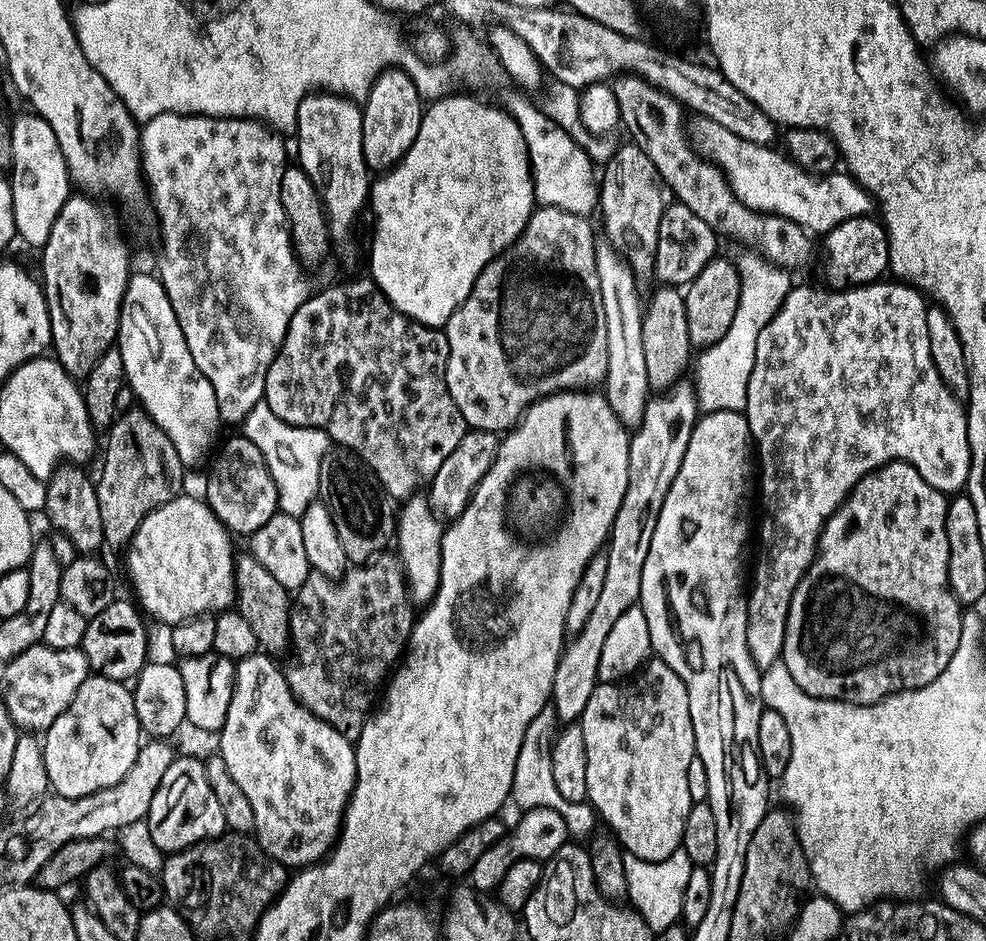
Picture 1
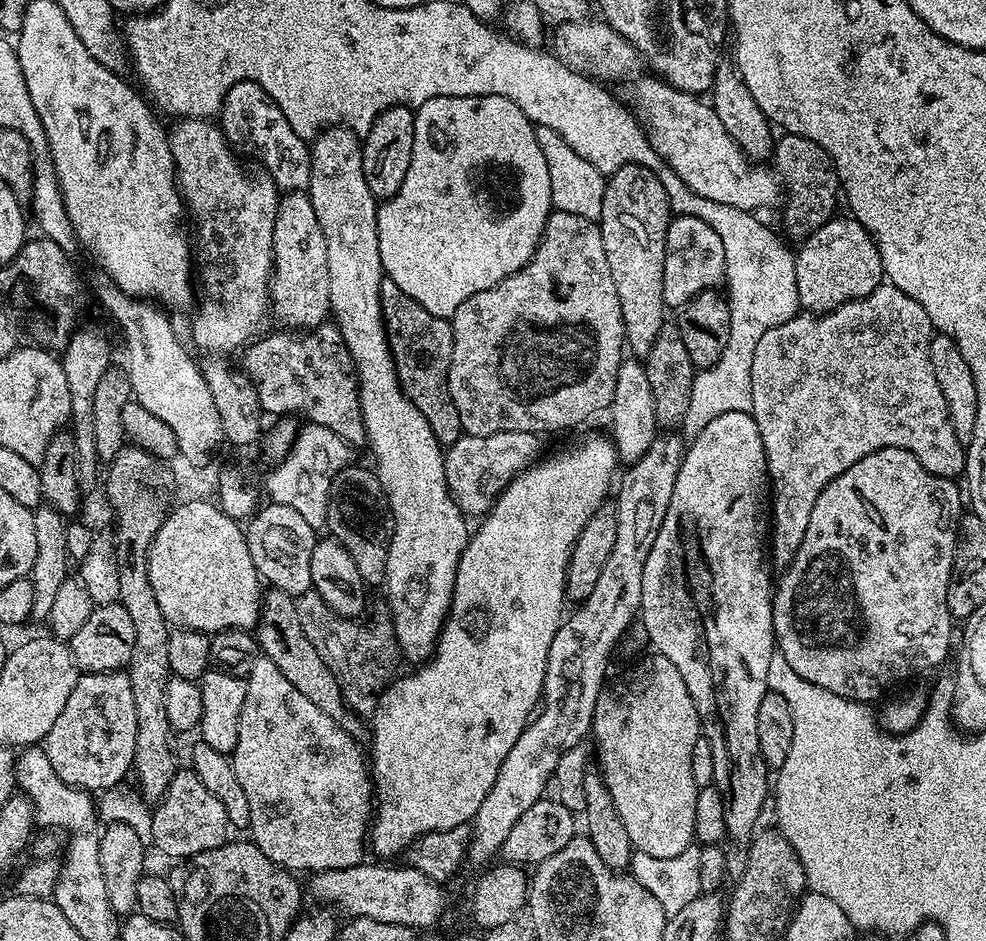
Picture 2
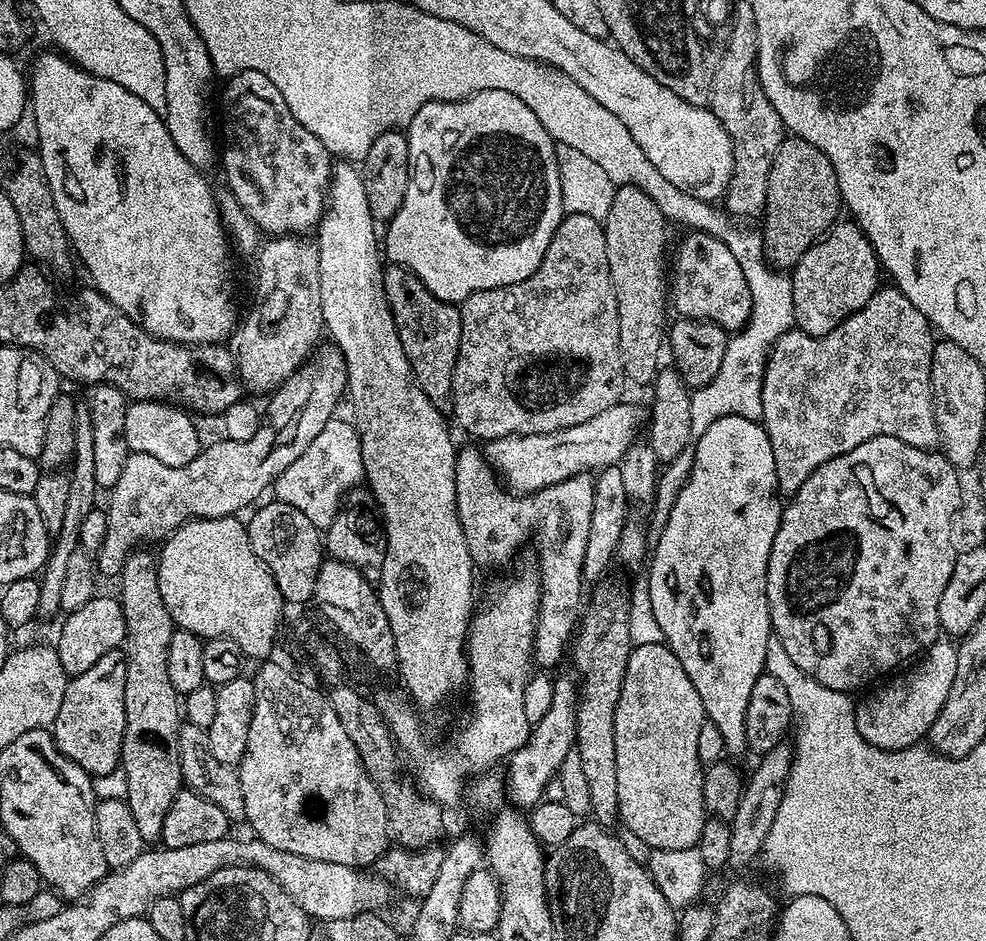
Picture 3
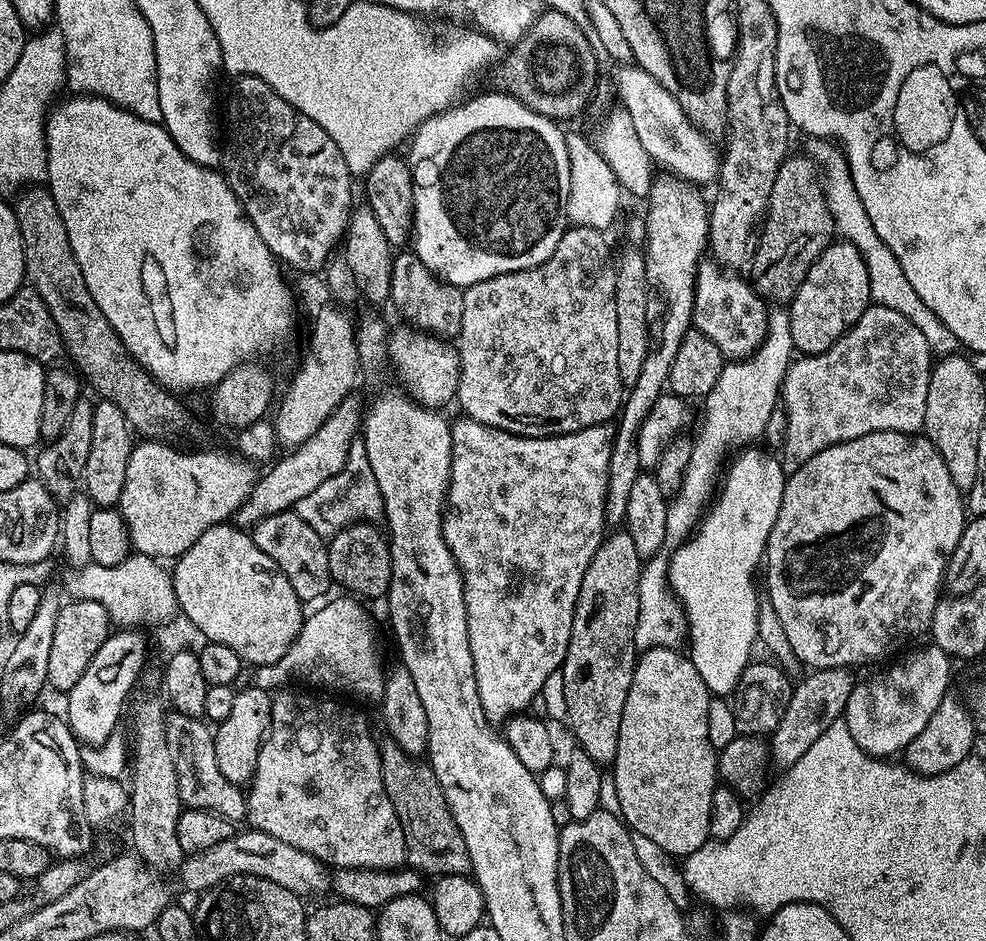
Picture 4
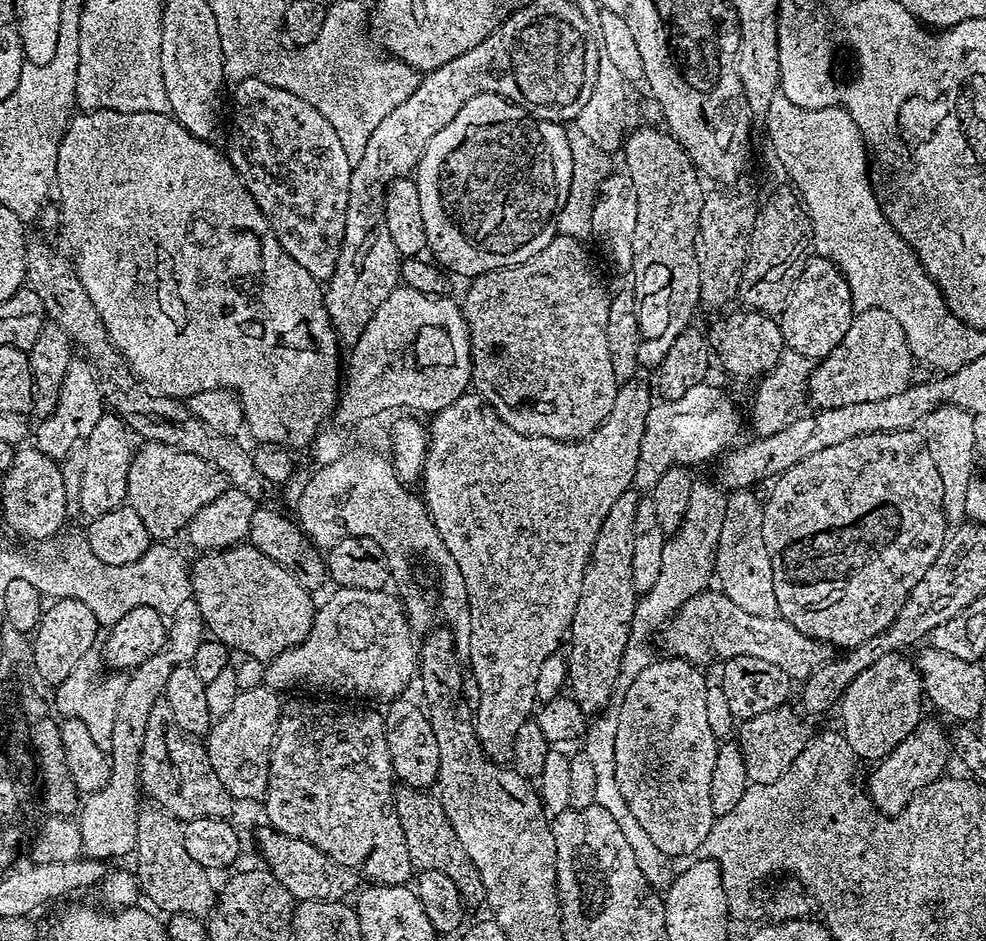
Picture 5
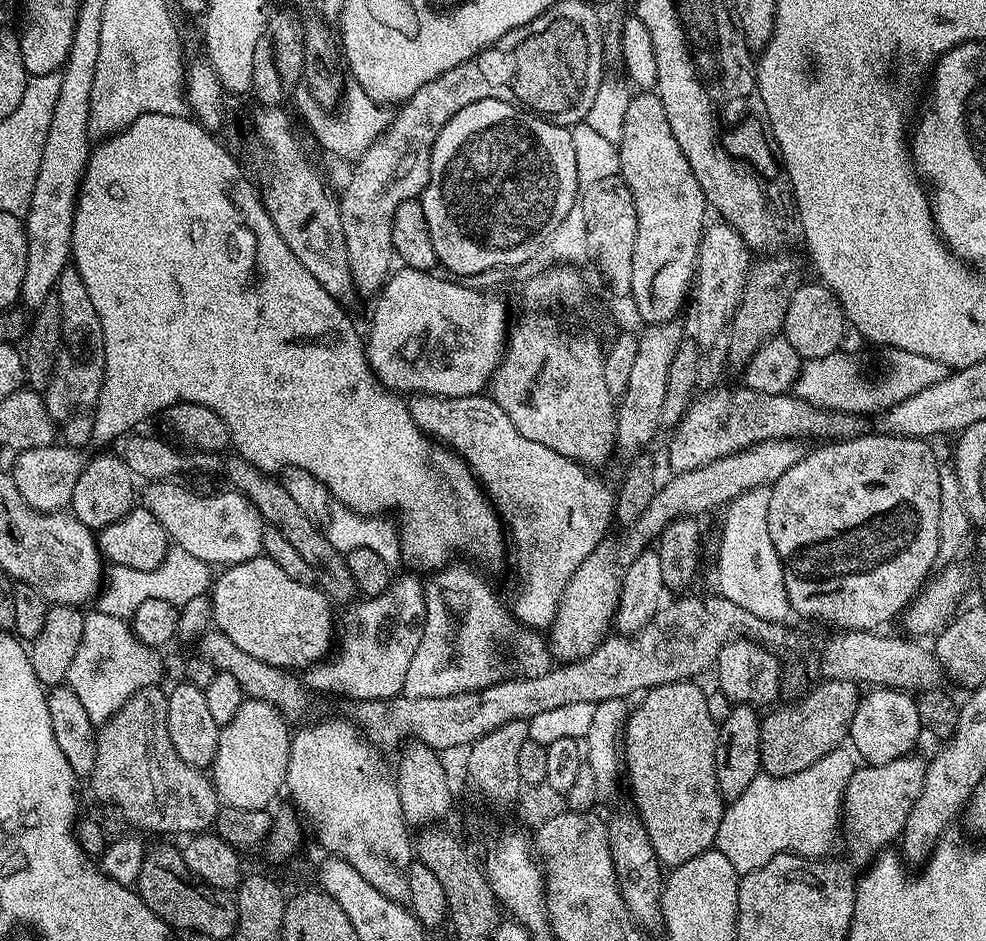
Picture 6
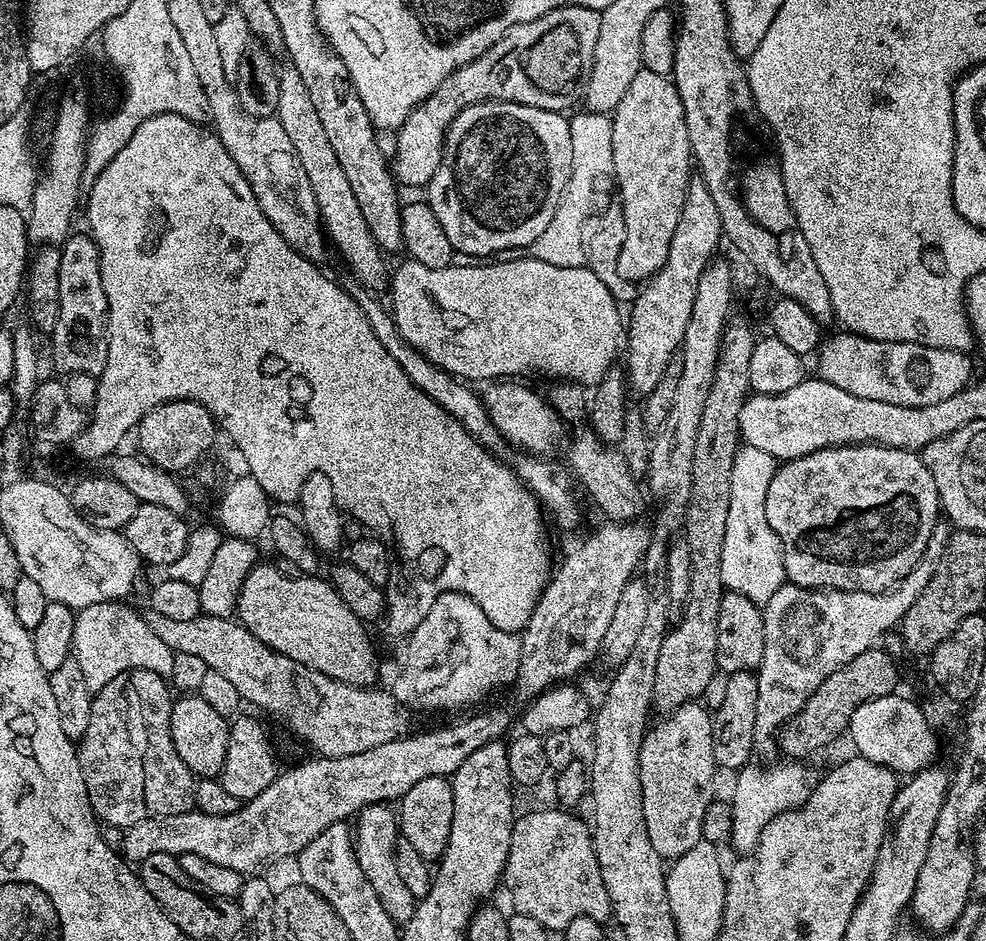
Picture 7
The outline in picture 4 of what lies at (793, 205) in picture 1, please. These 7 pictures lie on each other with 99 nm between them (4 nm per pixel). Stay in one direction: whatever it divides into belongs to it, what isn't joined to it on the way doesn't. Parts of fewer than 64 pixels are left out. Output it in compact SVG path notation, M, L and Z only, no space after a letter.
M628 62L616 72L616 96L619 107L626 110L626 114L630 114L631 121L634 122L634 130L638 133L638 142L642 142L642 150L646 150L646 154L655 165L667 170L673 176L680 176L684 180L689 180L691 184L697 186L705 186L717 179L720 171L721 153L716 153L713 137L707 132L702 131L696 124L690 122L690 118L682 110L682 106L678 106L678 102L670 94L670 90L666 90L657 80L650 74L646 74L646 70L642 70L635 63Z

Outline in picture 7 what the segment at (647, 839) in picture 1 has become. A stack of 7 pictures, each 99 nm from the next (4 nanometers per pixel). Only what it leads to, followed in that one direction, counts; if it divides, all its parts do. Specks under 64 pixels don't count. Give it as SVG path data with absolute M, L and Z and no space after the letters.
M693 702L684 704L675 712L667 713L663 717L661 724L653 723L648 731L644 734L644 741L640 747L640 777L642 778L642 814L646 814L646 834L650 834L650 846L654 846L654 850L658 850L658 854L663 856L665 861L673 862L680 856L686 854L691 847L705 839L704 819L708 816L708 807L712 804L712 795L716 792L716 772L718 773L718 765L714 758L714 734L712 733L712 721L714 719L711 711L707 712L703 708L703 703Z

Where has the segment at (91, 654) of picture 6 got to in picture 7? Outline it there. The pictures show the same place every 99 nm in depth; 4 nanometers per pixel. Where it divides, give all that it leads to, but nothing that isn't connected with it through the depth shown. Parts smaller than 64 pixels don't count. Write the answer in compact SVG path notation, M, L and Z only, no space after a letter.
M121 601L110 603L95 603L93 606L86 606L76 612L74 638L72 639L73 657L79 664L86 684L93 692L100 691L107 682L113 681L119 674L129 672L132 669L150 670L159 676L170 677L173 665L174 652L154 634L147 626L143 615L139 616Z

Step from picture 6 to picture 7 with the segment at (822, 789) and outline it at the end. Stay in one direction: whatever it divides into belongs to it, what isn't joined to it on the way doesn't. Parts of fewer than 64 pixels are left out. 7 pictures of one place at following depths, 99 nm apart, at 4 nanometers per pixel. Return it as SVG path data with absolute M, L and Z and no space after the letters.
M784 762L777 768L745 766L735 773L736 789L732 792L732 844L737 853L753 852L762 830L774 818L791 808L800 808L810 795L808 772L800 762Z

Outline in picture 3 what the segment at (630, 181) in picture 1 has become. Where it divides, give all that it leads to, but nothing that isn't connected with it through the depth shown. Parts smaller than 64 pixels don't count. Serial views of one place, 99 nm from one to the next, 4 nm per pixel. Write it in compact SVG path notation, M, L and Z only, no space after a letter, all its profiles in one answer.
M621 184L614 194L610 214L602 222L615 301L618 305L618 332L625 377L646 387L653 381L664 346L664 304L666 278L662 276L662 254L666 244L666 221L662 210L633 184Z

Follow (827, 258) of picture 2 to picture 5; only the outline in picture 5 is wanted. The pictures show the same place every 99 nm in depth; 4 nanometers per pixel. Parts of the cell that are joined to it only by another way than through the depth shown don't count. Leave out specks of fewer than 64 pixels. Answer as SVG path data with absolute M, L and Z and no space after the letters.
M817 255L811 259L805 263L794 294L778 319L785 349L819 362L838 347L842 338L846 338L854 319L854 309L850 286L835 264Z

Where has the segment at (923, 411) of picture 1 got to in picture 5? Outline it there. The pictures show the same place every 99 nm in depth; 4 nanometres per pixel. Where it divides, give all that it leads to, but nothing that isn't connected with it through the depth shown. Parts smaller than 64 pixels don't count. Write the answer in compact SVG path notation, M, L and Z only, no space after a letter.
M871 308L866 312L856 312L850 330L846 334L846 338L842 338L842 342L838 347L831 352L823 360L819 361L813 367L810 377L810 400L816 403L821 409L825 408L837 408L843 404L853 404L854 402L874 402L878 398L890 398L892 394L898 394L906 390L910 384L913 383L914 377L912 377L912 364L914 365L914 357L912 351L908 348L906 342L906 334L902 330L902 326L898 326L898 318L894 318L894 314L886 314L886 310L881 308Z

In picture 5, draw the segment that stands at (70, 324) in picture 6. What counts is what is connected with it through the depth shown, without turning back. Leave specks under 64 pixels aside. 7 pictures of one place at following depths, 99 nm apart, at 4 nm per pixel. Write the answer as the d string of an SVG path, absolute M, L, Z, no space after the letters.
M87 358L73 359L70 370L66 370L66 378L62 380L62 390L58 390L58 406L54 406L51 415L41 423L44 425L37 432L35 429L35 447L40 449L42 455L57 462L63 461L74 442L87 441L94 426L98 426L98 418L102 418L105 411L106 405L93 362Z

